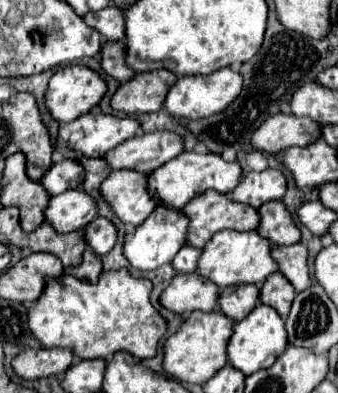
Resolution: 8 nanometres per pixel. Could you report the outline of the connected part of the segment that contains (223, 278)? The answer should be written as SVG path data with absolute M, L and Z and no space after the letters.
M219 230L209 244L205 244L201 260L197 264L197 272L209 280L213 280L219 288L233 284L257 284L263 286L267 276L277 272L277 262L271 258L271 242L259 236L257 230L251 232L235 232L235 230Z

